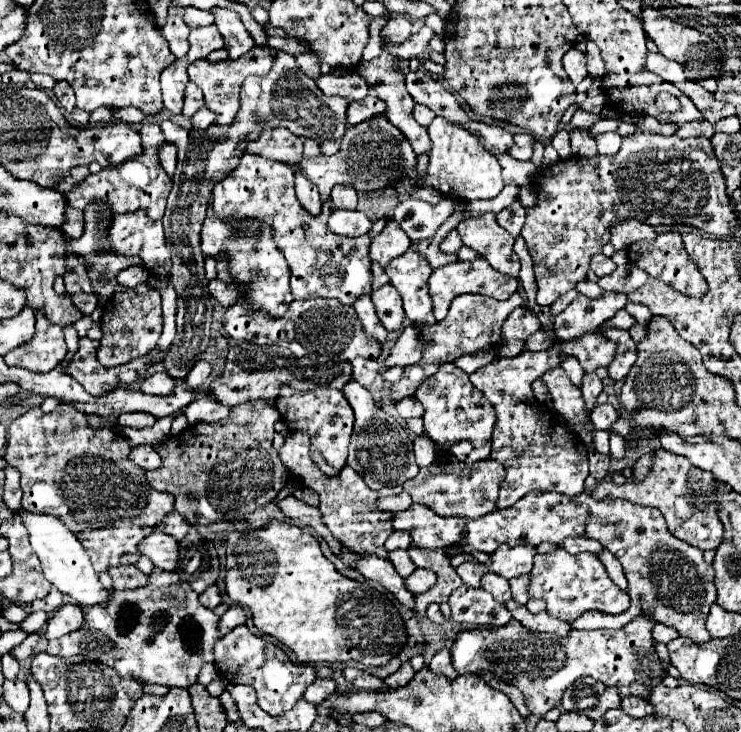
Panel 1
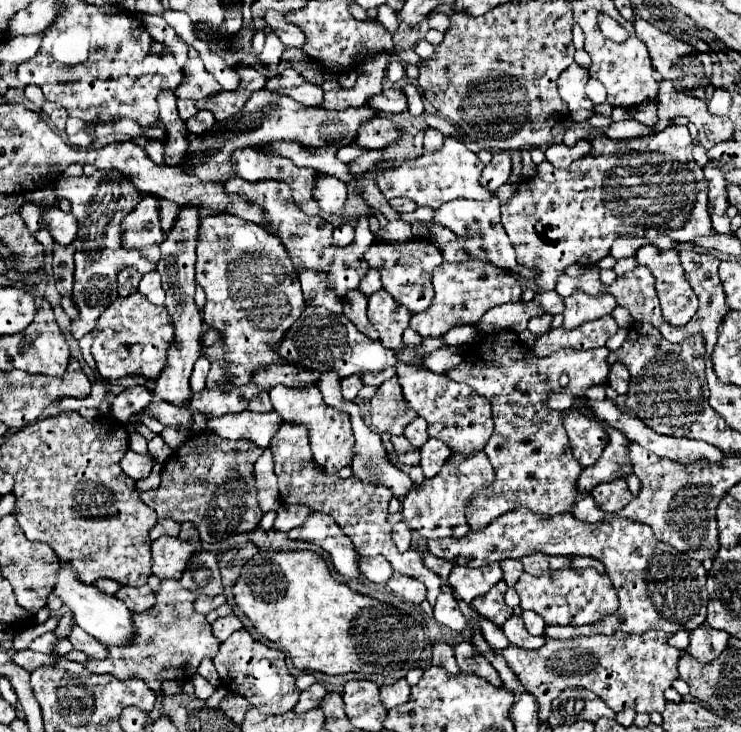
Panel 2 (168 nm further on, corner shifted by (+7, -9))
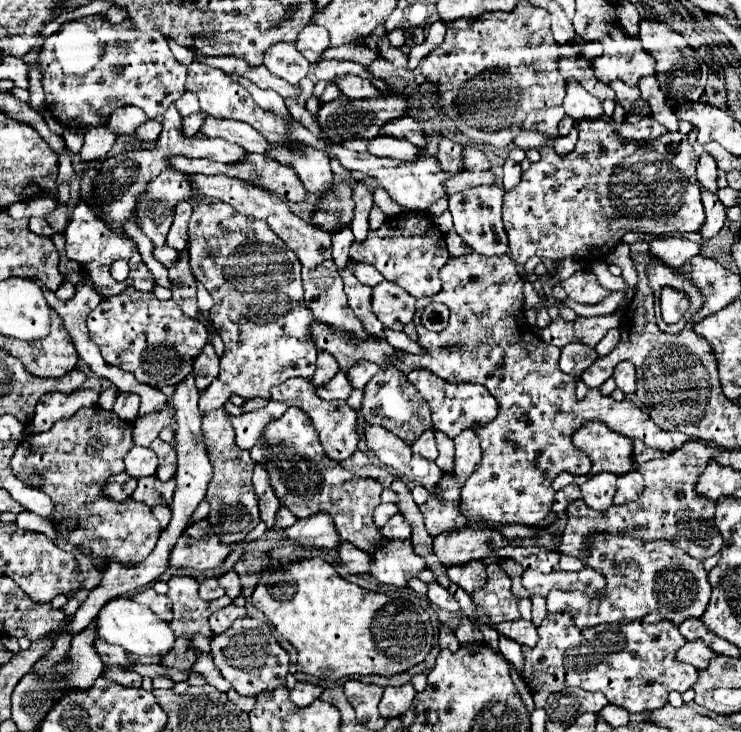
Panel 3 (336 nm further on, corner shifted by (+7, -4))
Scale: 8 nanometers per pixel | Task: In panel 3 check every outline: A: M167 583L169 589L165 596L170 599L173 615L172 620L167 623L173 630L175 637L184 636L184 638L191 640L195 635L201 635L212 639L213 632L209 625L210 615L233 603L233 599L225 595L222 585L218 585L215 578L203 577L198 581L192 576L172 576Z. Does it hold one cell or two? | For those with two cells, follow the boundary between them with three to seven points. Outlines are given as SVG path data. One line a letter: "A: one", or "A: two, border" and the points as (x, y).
A: two, border (199, 581), (198, 594), (203, 599), (213, 600), (224, 595)

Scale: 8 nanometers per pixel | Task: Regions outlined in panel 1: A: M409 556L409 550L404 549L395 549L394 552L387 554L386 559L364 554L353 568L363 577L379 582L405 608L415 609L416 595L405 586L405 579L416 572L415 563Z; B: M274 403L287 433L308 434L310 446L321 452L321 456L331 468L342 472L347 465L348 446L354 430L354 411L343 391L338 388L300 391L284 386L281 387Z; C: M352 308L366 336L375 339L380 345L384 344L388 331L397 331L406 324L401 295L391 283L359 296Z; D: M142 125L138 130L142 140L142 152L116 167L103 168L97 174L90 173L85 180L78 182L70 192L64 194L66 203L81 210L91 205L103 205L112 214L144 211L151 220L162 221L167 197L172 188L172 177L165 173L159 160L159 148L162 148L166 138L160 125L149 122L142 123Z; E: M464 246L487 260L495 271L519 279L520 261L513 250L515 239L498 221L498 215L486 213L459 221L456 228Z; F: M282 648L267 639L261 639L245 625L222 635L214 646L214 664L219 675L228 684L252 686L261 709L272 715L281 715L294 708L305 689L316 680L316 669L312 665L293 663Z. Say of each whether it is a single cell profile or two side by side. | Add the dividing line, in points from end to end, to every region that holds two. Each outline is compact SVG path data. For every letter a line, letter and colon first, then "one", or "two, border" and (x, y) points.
A: two, border (386, 558), (394, 568), (404, 579)
B: one
C: two, border (370, 294), (376, 316), (388, 330)
D: one
E: one
F: one

